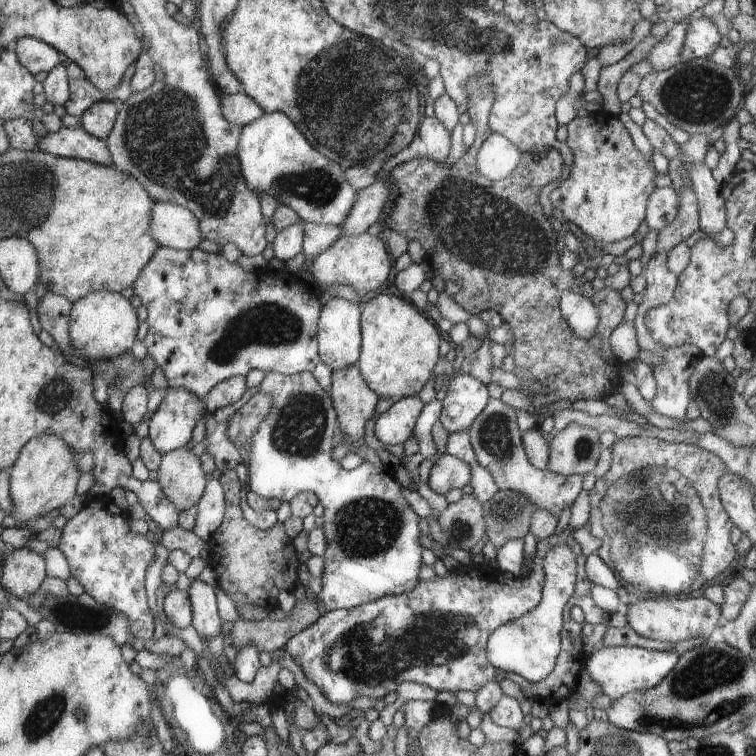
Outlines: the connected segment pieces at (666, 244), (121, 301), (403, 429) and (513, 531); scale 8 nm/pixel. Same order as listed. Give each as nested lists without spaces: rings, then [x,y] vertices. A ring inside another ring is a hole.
[[[686,187],[678,191],[680,194],[680,210],[672,224],[659,230],[657,238],[657,252],[670,252],[672,247],[686,241],[699,228],[699,204],[692,189]]]
[[[101,290],[73,302],[70,313],[69,337],[73,348],[90,361],[113,361],[130,353],[136,342],[138,316],[132,304],[121,293]]]
[[[418,396],[401,398],[389,410],[379,414],[374,424],[375,437],[385,446],[404,444],[415,432],[424,408]]]
[[[499,490],[482,504],[487,524],[485,539],[499,549],[512,539],[523,539],[529,532],[536,505],[520,493]]]

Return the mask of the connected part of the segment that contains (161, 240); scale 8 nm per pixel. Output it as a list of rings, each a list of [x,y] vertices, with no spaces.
[[[154,201],[149,233],[162,247],[185,251],[197,248],[203,235],[195,214],[174,203]]]

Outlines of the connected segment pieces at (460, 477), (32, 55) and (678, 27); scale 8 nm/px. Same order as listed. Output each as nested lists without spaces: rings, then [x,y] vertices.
[[[448,453],[436,459],[428,476],[428,486],[438,494],[446,494],[453,488],[469,484],[475,469],[463,460]]]
[[[22,37],[13,45],[22,66],[25,66],[31,73],[50,72],[59,65],[60,54],[48,43],[32,37]]]
[[[691,16],[670,26],[666,36],[661,38],[661,41],[650,51],[647,59],[651,62],[654,70],[663,71],[673,67],[676,60],[680,58],[690,21]]]

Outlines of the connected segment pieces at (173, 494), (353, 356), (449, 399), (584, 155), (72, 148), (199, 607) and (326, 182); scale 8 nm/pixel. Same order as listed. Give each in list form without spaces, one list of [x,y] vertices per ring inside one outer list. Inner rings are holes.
[[[184,447],[165,452],[157,468],[157,481],[178,512],[196,506],[205,492],[206,474],[200,460]]]
[[[340,297],[329,298],[321,310],[317,341],[320,343],[321,361],[329,366],[332,372],[356,365],[361,354],[360,306]]]
[[[461,373],[457,378],[445,380],[442,388],[440,422],[448,433],[468,431],[489,404],[487,385]]]
[[[600,110],[587,116],[575,117],[568,125],[566,144],[573,151],[573,164],[570,174],[559,187],[550,194],[553,208],[560,210],[570,225],[578,227],[587,237],[598,242],[618,242],[632,236],[646,216],[646,200],[654,190],[656,172],[654,165],[634,146],[626,126],[616,115]]]
[[[62,127],[57,133],[47,133],[45,138],[39,138],[38,146],[40,150],[58,157],[82,159],[83,161],[98,163],[103,167],[113,167],[113,155],[105,139],[96,138],[82,127]]]
[[[194,579],[186,591],[192,609],[191,625],[203,638],[224,634],[224,622],[218,614],[218,600],[214,587],[200,579]]]
[[[264,113],[260,118],[241,127],[238,156],[244,180],[258,194],[259,200],[262,195],[273,196],[278,205],[289,206],[296,212],[304,224],[340,225],[348,218],[357,202],[360,191],[345,182],[344,169],[320,154],[294,124],[293,119],[284,113]]]

